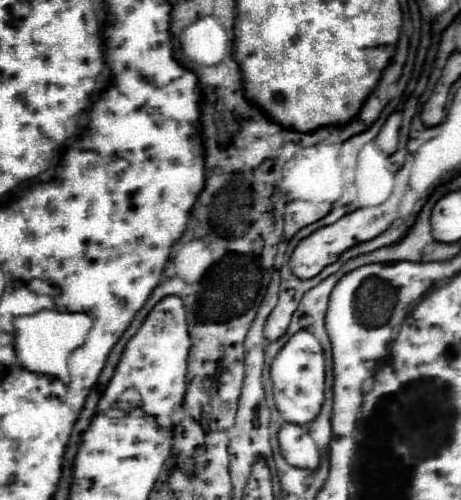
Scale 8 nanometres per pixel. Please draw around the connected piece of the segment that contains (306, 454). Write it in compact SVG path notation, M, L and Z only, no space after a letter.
M287 422L279 430L277 438L279 438L281 454L287 462L291 462L291 466L309 468L309 470L315 470L315 466L319 466L319 462L321 462L319 450L317 450L313 438L309 436L307 426Z

